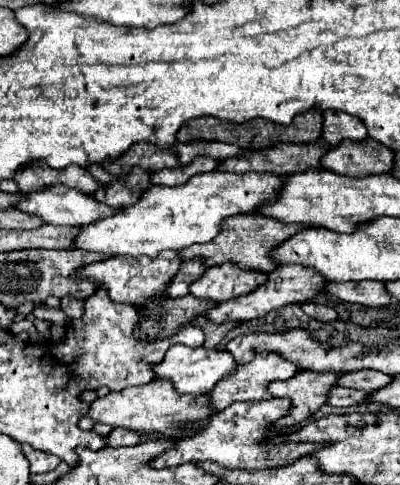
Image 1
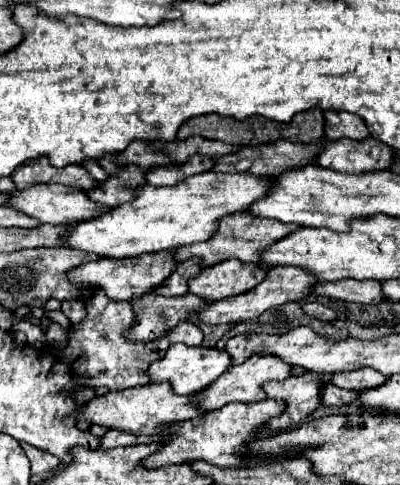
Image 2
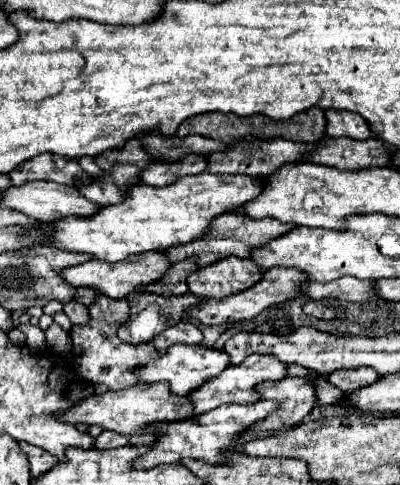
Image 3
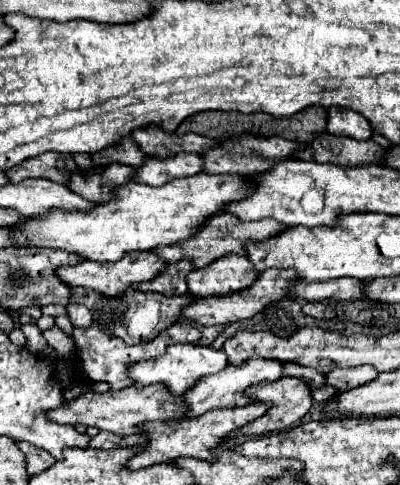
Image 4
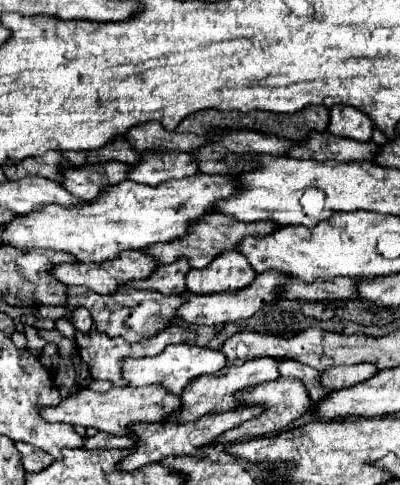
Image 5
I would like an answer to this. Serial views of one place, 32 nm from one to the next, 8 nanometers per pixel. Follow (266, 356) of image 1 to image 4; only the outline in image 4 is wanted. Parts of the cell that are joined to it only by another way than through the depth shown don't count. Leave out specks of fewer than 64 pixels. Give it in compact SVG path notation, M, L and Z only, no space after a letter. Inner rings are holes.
M252 356L248 358L244 364L240 366L228 366L224 368L224 372L218 372L216 376L208 376L208 380L200 380L200 384L196 384L196 388L190 388L184 398L188 402L188 406L192 408L190 414L186 418L196 418L206 414L208 410L214 408L234 408L234 406L248 406L254 400L246 394L246 390L254 384L260 382L274 382L282 378L282 362L272 360L272 358L262 358L262 356Z

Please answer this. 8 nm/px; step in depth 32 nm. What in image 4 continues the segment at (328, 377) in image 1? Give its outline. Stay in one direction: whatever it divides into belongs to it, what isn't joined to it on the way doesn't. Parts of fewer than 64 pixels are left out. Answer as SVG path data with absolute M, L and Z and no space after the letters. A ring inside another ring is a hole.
M280 378L276 382L258 384L256 388L252 388L252 396L256 396L256 402L272 402L274 406L272 410L268 410L268 414L236 430L232 436L260 436L266 432L288 430L308 414L314 402L310 386L300 378Z

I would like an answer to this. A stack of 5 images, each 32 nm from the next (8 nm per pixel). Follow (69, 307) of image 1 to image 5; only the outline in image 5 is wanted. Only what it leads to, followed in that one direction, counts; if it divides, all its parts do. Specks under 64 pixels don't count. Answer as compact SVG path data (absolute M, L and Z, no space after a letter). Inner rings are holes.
M74 308L70 322L74 324L76 330L82 330L82 332L88 332L92 328L92 316L86 308Z

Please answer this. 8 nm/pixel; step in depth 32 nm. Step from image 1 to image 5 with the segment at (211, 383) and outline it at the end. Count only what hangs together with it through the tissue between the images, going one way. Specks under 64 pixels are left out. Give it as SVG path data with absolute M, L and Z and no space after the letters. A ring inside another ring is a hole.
M170 344L160 356L154 358L128 358L124 360L124 378L130 386L148 386L148 384L160 384L168 392L180 396L182 390L198 376L202 374L214 374L222 370L226 364L226 356L220 350L200 348L194 344Z

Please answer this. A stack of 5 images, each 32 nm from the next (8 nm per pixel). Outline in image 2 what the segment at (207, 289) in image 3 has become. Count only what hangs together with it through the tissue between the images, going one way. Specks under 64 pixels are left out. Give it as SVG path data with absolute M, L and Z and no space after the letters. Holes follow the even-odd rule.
M226 260L224 264L216 264L210 268L204 268L204 272L200 272L200 276L196 280L190 280L190 292L204 298L204 300L224 300L230 296L238 296L244 294L252 288L256 288L262 280L266 278L266 270L254 264L240 264L238 260Z

